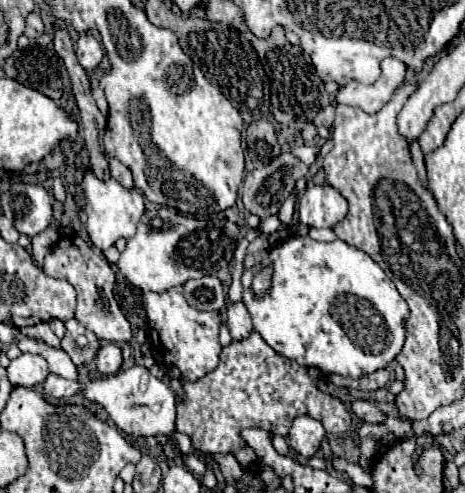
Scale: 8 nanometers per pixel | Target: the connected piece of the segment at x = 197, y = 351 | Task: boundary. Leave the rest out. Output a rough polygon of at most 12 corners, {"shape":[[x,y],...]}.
{"shape":[[184,288],[146,294],[160,362],[182,380],[218,364],[218,312],[188,306]]}

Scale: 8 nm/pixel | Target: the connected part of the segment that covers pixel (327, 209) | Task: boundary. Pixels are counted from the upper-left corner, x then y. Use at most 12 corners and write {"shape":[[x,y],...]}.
{"shape":[[308,186],[298,198],[300,222],[330,228],[348,214],[332,186]]}

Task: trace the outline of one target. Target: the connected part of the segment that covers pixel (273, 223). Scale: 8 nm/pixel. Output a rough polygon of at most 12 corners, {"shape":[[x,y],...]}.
{"shape":[[268,216],[260,224],[260,232],[270,236],[282,230],[278,216]]}

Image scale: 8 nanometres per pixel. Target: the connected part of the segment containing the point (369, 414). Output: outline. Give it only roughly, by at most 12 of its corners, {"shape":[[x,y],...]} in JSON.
{"shape":[[354,400],[352,412],[370,424],[382,424],[386,412],[374,402]]}

